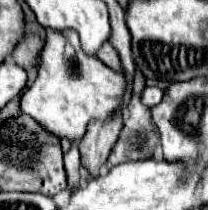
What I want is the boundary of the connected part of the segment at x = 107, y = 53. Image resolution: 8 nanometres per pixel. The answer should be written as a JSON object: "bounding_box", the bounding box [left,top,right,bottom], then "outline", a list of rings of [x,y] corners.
{"bounding_box":[96,42,122,70],"outline":[[[104,42],[104,46],[102,46],[102,50],[98,50],[98,54],[96,54],[106,66],[110,66],[112,70],[122,70],[122,66],[120,66],[120,58],[118,58],[118,54],[116,54],[116,50],[112,48],[112,44],[110,42]]]}

